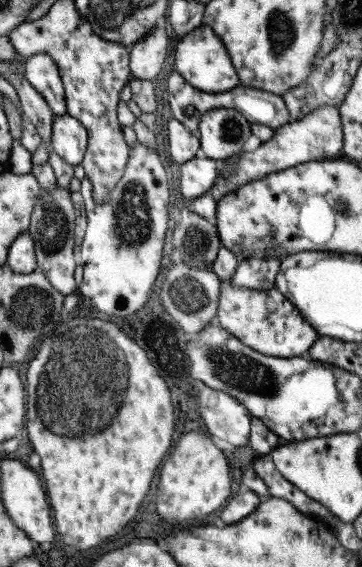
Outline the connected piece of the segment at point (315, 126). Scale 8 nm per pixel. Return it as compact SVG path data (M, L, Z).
M338 106L318 107L315 111L310 111L307 115L299 118L298 121L287 122L286 125L276 128L273 137L269 141L261 142L254 151L243 152L239 161L232 165L226 176L218 174L215 178L210 187L211 196L215 201L219 201L225 194L234 193L237 187L245 185L248 181L261 179L269 173L275 173L309 161L331 159L341 151L342 143L343 135Z

